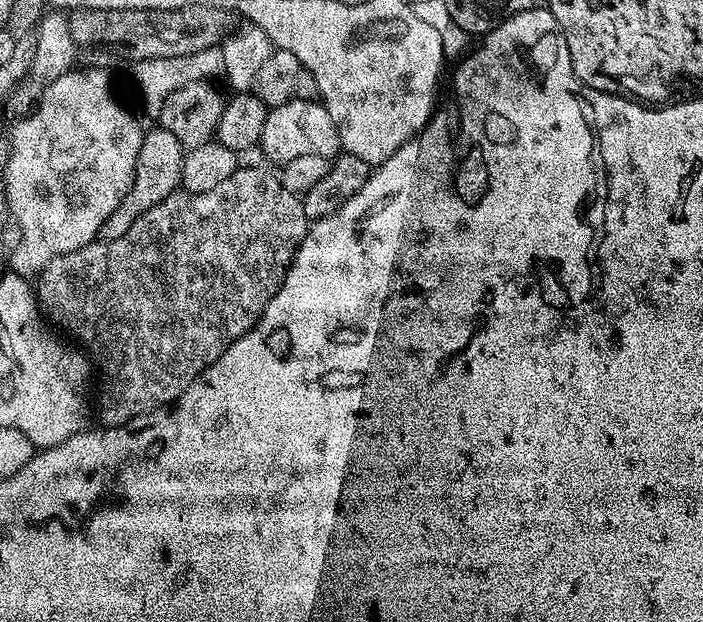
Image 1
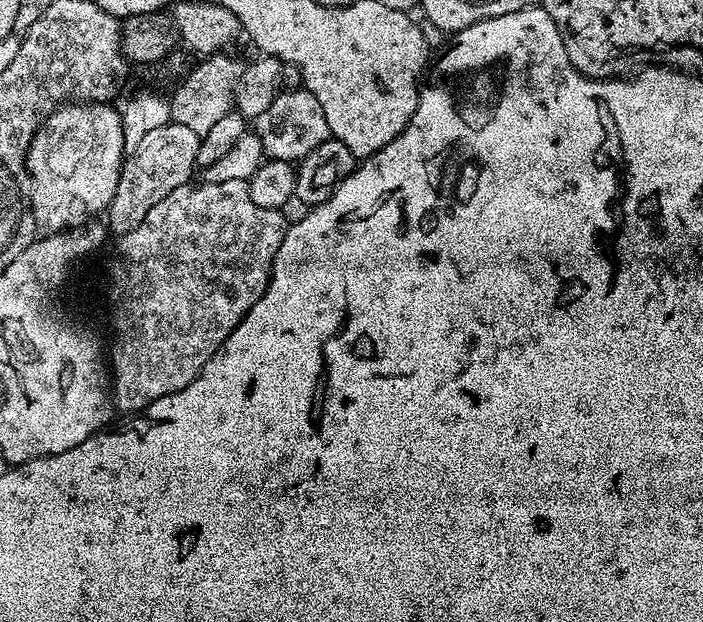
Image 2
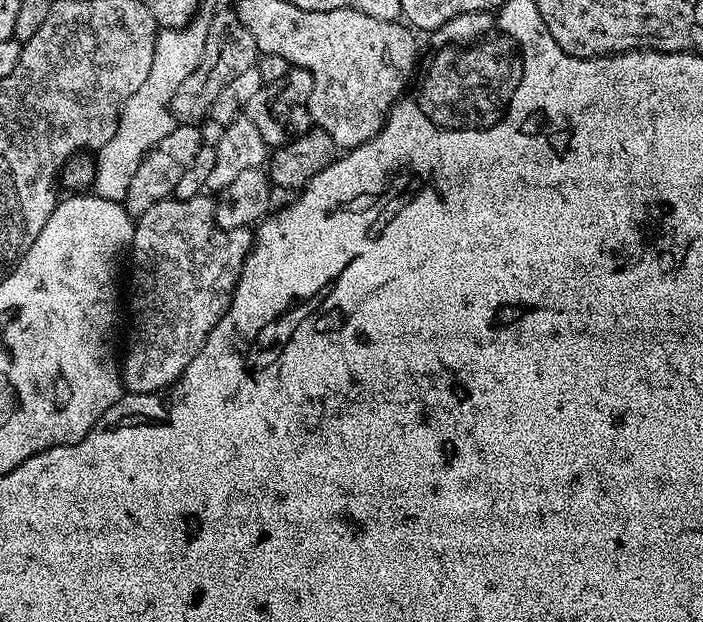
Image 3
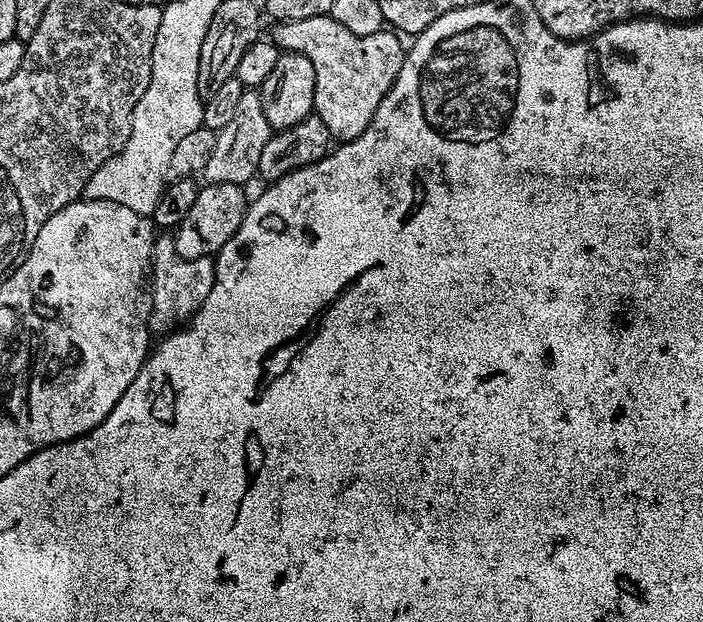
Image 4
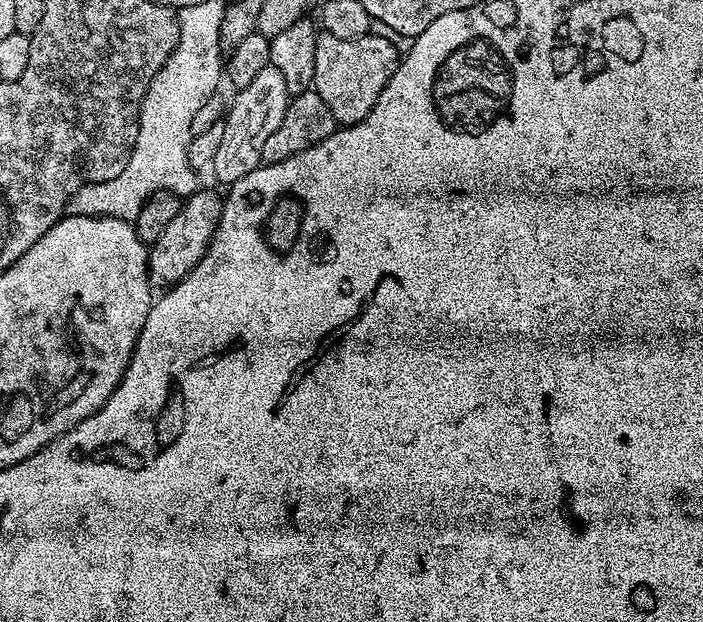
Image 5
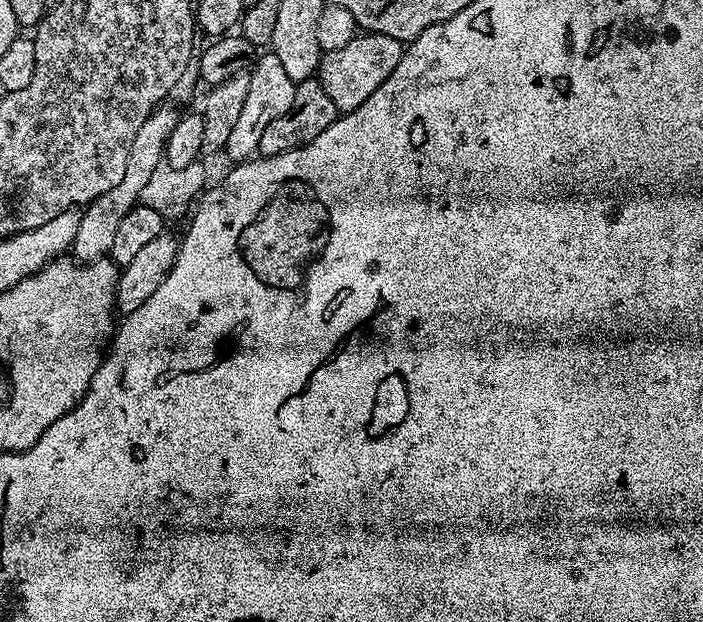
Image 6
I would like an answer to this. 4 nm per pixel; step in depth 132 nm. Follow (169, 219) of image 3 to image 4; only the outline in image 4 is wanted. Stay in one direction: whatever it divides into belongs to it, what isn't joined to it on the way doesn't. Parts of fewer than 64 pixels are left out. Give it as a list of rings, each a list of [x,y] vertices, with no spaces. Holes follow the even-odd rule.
[[[157,235],[150,273],[151,327],[155,331],[157,328],[160,334],[167,334],[191,320],[193,314],[202,306],[202,302],[206,302],[206,294],[210,294],[210,286],[214,286],[215,273],[215,263],[209,257],[203,256],[197,260],[182,258],[171,235]]]

